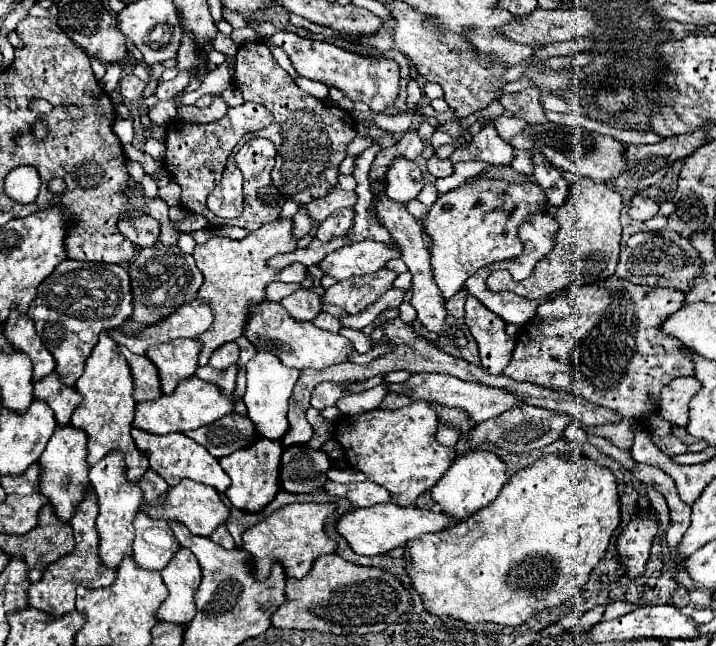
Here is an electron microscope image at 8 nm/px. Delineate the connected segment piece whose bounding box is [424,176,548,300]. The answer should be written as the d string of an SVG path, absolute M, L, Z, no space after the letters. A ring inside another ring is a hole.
M480 176L456 190L438 196L438 200L428 210L424 230L432 238L430 262L434 280L442 290L442 298L448 300L458 290L462 290L466 278L470 278L476 270L492 262L520 256L524 252L524 244L518 236L518 228L546 204L548 196L544 188L532 180L516 184L490 176Z

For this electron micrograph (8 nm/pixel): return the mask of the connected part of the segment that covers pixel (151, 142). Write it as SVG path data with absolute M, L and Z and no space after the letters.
M148 139L145 141L143 150L157 162L162 162L166 152L166 145L165 142L160 143L156 139Z

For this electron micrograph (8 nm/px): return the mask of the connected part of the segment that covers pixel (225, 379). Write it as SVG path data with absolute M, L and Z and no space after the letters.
M206 364L206 366L200 366L196 370L196 376L200 376L202 380L218 384L222 388L222 392L234 392L234 384L236 384L236 376L238 376L238 366L232 364L232 366L224 368L224 370L216 370L210 364Z

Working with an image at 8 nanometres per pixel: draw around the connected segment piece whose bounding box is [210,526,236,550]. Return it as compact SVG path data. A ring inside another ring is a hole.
M226 526L216 528L216 532L214 532L210 538L212 538L218 546L222 546L222 548L226 548L226 550L236 548L236 546L234 546L234 540L232 540L232 536L230 536L230 532L226 530Z

